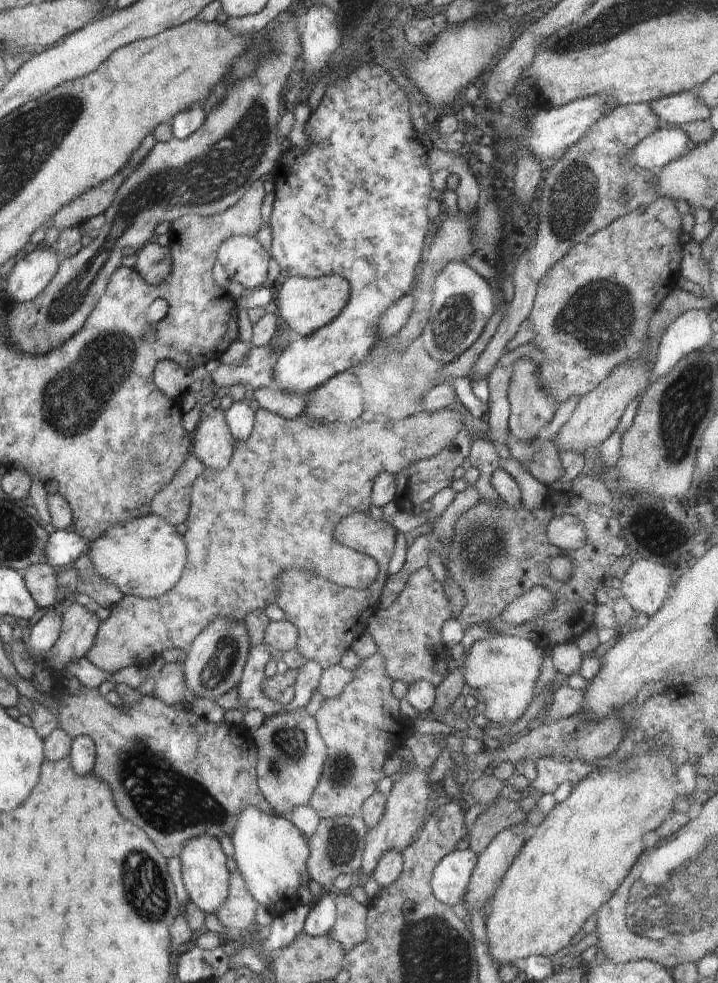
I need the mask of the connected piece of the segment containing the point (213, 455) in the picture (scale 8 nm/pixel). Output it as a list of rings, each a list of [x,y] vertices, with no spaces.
[[[223,411],[201,419],[191,435],[192,454],[205,467],[224,470],[232,462],[235,439],[230,434]]]

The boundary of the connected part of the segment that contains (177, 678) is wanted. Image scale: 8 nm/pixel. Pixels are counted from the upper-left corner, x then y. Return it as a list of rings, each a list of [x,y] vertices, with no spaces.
[[[168,662],[156,675],[156,684],[152,695],[160,698],[162,702],[170,706],[182,706],[185,704],[186,680],[182,672],[182,664]]]

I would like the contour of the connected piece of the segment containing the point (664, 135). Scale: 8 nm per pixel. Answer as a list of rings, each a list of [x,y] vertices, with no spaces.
[[[662,126],[652,134],[645,136],[640,142],[636,142],[634,148],[628,150],[626,160],[630,166],[636,165],[640,170],[659,170],[672,160],[676,160],[676,158],[691,151],[688,140],[688,136],[680,128],[664,128]]]

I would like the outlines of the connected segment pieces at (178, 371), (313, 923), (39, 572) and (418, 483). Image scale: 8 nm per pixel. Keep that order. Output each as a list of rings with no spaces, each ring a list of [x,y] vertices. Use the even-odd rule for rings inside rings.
[[[161,360],[156,364],[153,379],[168,398],[177,401],[186,394],[193,382],[192,371],[184,370],[170,360]]]
[[[335,891],[321,897],[319,903],[310,909],[306,917],[303,932],[310,936],[328,935],[336,922]]]
[[[48,563],[32,564],[24,576],[34,602],[43,611],[58,601],[57,574]]]
[[[462,428],[462,430],[456,434],[456,438],[452,438],[452,442],[450,442],[442,452],[439,452],[432,458],[419,460],[408,466],[408,468],[397,472],[396,494],[393,498],[397,508],[402,510],[402,512],[406,512],[406,514],[412,514],[416,517],[422,510],[420,506],[422,506],[426,500],[431,501],[434,494],[440,492],[440,490],[447,486],[450,487],[454,470],[456,470],[458,466],[462,466],[464,458],[468,457],[470,440],[472,440],[472,438],[470,438],[470,436],[466,434],[466,430]]]

